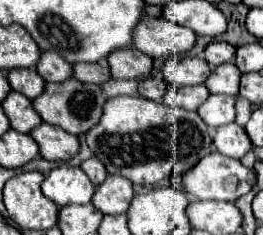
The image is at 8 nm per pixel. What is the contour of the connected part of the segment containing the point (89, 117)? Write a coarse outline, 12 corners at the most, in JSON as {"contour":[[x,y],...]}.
{"contour":[[46,83],[34,109],[72,135],[90,131],[106,103],[100,85]]}

